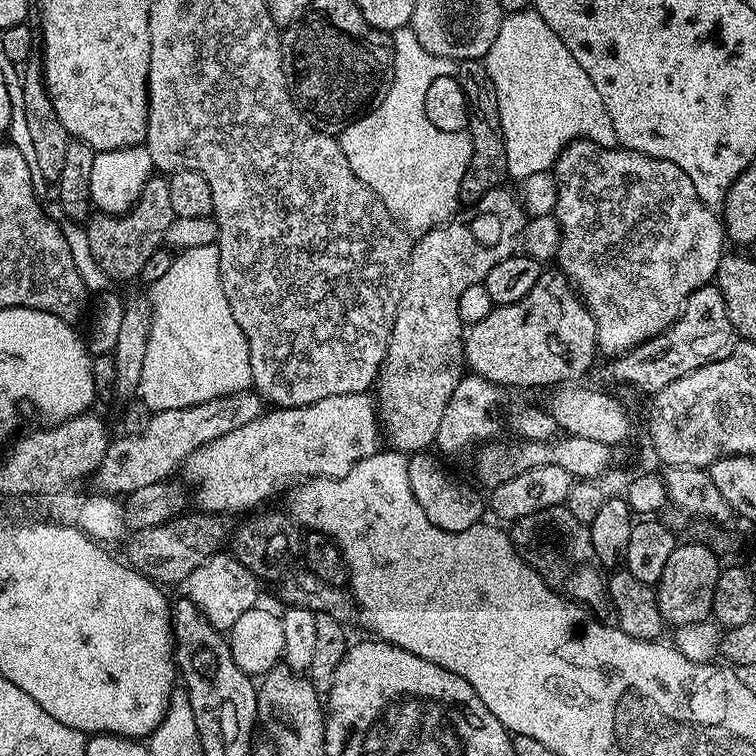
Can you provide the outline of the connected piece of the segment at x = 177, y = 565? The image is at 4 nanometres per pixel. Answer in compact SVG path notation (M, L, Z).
M199 510L190 512L177 514L171 520L153 528L133 531L123 545L125 546L123 559L137 572L147 576L149 580L155 580L161 586L183 585L184 579L202 562L217 555L223 549L220 548L223 544L225 547L230 536L230 526L228 528L227 522L224 521L227 519L223 515Z

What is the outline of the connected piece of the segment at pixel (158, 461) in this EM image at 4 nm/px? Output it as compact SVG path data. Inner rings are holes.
M255 391L236 392L233 396L219 396L210 402L195 404L189 408L179 408L178 410L162 410L161 412L152 412L148 418L148 424L141 432L123 434L109 443L108 449L104 452L102 462L96 465L94 481L96 480L95 491L100 494L127 494L142 490L142 486L158 484L169 479L172 471L179 469L194 450L254 422L262 414L262 400Z

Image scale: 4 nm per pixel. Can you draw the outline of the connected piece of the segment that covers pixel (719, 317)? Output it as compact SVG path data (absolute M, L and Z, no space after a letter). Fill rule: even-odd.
M715 283L694 290L686 298L686 306L680 316L664 332L658 333L646 342L634 345L623 356L611 361L612 376L620 384L629 384L640 392L655 394L661 392L670 382L706 366L718 362L735 350L738 343L736 327L730 322L726 302Z

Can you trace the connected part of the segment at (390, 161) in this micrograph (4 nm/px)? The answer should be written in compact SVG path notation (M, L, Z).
M411 26L399 28L391 33L392 49L394 50L394 82L390 82L390 90L386 90L386 98L372 111L346 126L344 132L339 133L338 139L342 146L342 154L346 154L346 162L350 162L350 170L378 194L378 198L390 210L390 214L404 227L409 234L423 234L445 224L452 219L461 207L460 187L462 178L466 174L466 166L470 166L472 157L472 140L467 131L447 132L438 130L434 122L424 109L426 90L430 90L434 78L456 76L457 61L430 54L422 42L418 42L418 34L414 34Z

